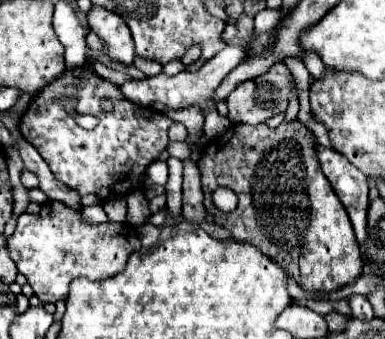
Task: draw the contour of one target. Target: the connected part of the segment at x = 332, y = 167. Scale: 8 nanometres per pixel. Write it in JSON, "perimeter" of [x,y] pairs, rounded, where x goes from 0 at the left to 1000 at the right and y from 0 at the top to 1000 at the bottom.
{"perimeter":[[[823,428],[823,469],[839,516],[855,528],[860,552],[870,558],[875,581],[886,587],[912,640],[927,711],[943,723],[953,687],[953,611],[958,611],[953,522],[922,487],[912,487],[896,457],[875,451],[870,440]]]}

